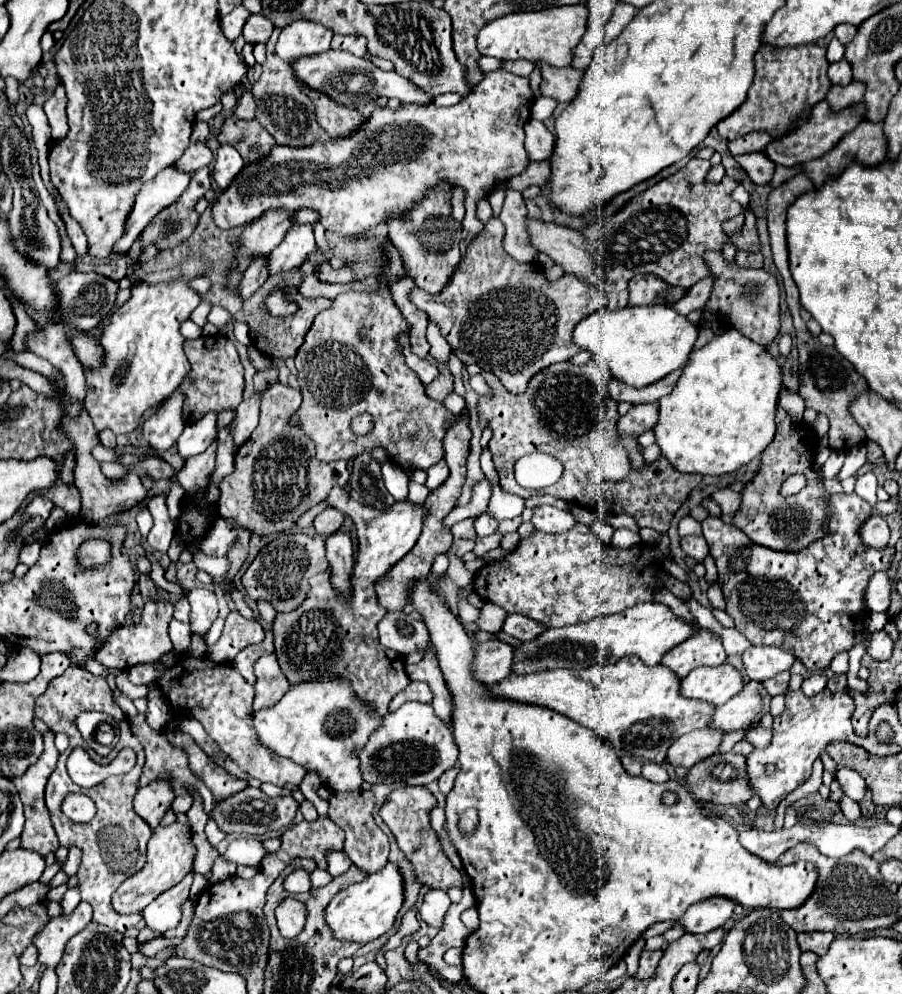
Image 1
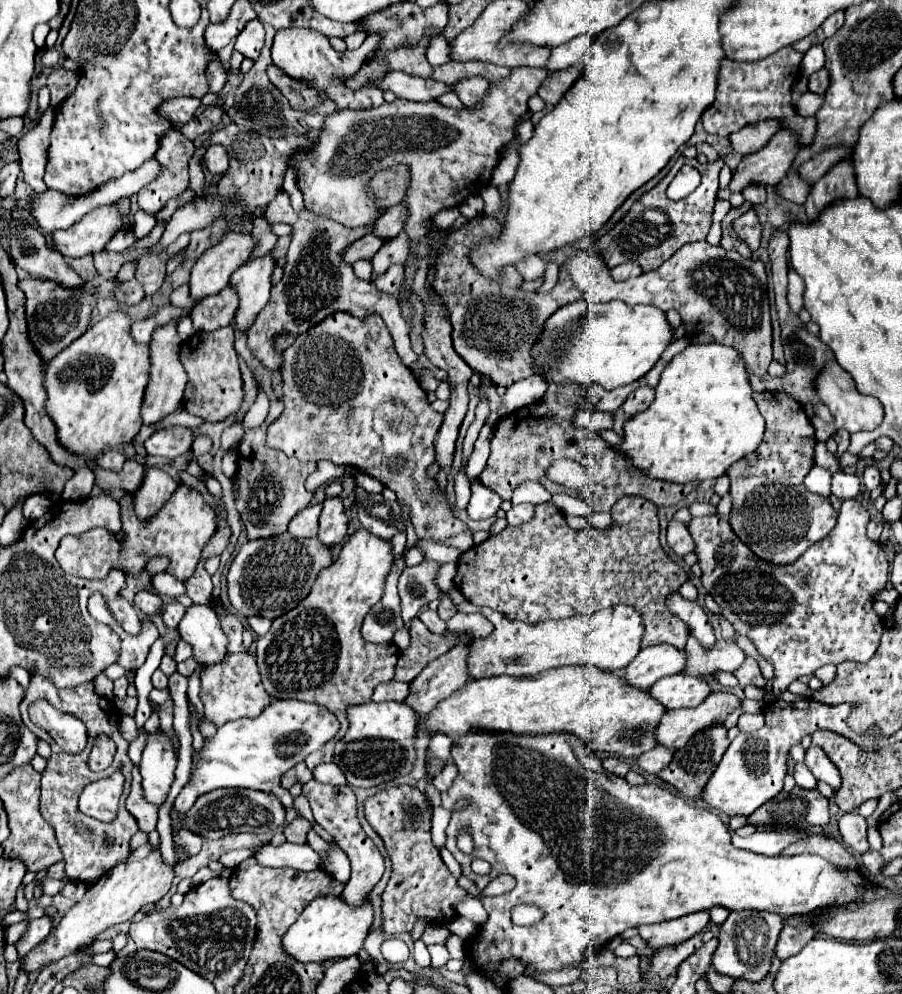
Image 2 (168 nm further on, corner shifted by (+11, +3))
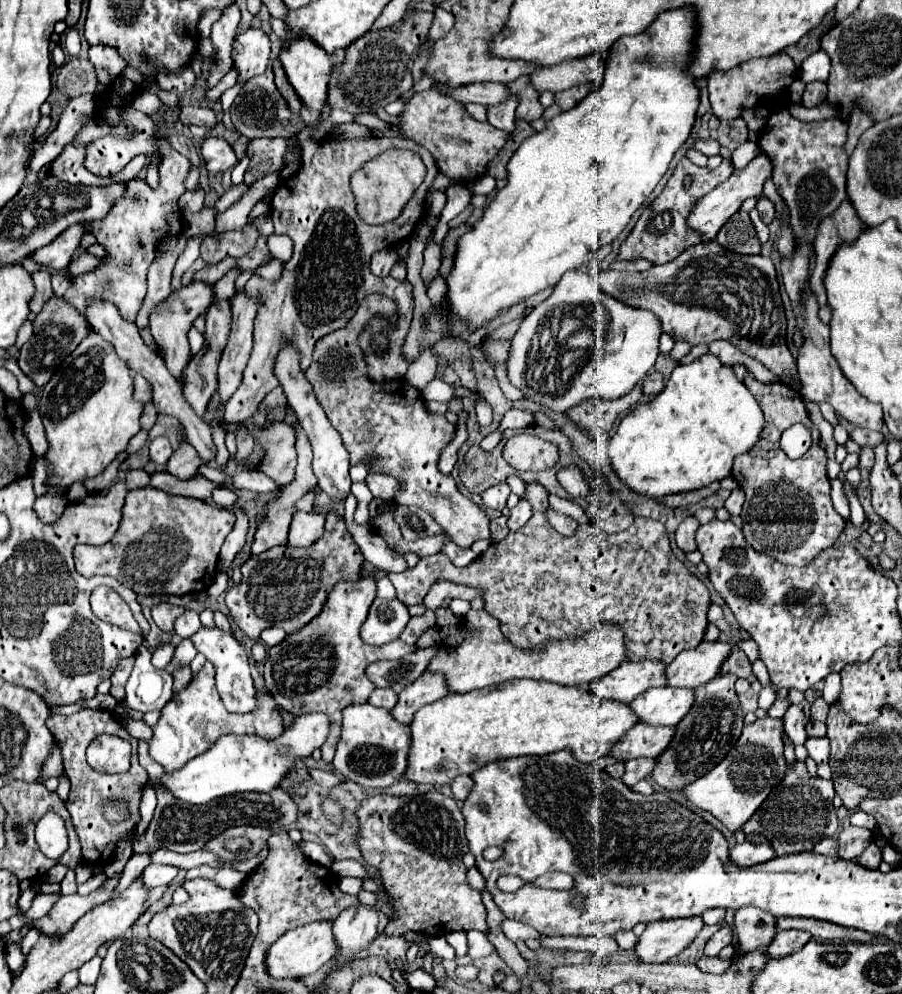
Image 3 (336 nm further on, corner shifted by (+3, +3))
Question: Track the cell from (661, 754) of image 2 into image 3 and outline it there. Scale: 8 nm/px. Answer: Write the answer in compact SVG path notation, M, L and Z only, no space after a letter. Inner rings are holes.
M629 759L625 761L623 783L633 787L637 781L647 779L653 769L655 769L655 759Z

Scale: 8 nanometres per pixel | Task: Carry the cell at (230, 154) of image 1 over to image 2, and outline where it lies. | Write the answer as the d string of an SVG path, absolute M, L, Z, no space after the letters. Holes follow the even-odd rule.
M209 145L205 155L203 155L203 163L205 167L215 173L215 175L223 175L229 167L229 155L227 149L223 145Z

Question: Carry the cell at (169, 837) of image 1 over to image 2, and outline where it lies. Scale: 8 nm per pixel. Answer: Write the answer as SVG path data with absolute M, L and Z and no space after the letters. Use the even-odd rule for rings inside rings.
M149 843L139 847L135 853L129 855L127 863L117 865L111 871L107 871L107 875L103 875L85 893L85 897L73 905L65 913L65 917L59 921L59 925L53 927L53 931L49 933L45 941L35 945L25 957L21 957L21 971L29 975L49 963L55 963L91 945L97 939L97 935L109 929L111 925L131 921L143 905L157 903L171 889L171 881L173 881L173 869L161 861L159 849L151 849Z

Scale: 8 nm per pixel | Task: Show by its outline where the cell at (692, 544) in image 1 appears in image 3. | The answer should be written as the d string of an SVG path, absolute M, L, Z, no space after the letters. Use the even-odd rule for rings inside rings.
M687 517L675 531L675 541L677 541L677 547L685 553L691 553L697 549L695 545L695 531L699 527L699 521L695 517Z

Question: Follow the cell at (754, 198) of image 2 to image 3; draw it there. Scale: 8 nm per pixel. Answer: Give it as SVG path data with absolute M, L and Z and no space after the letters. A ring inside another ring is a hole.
M761 195L759 197L759 203L757 203L757 211L759 211L759 215L761 215L761 219L769 225L771 221L773 221L773 217L775 217L775 205L765 197L765 195Z

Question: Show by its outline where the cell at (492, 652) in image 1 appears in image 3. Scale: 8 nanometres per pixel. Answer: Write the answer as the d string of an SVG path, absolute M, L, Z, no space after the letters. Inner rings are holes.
M427 671L417 681L413 681L407 689L399 693L399 703L395 705L391 713L397 721L409 725L421 707L437 699L443 699L449 693L451 691L447 687L447 679L443 675L437 675L437 671Z

